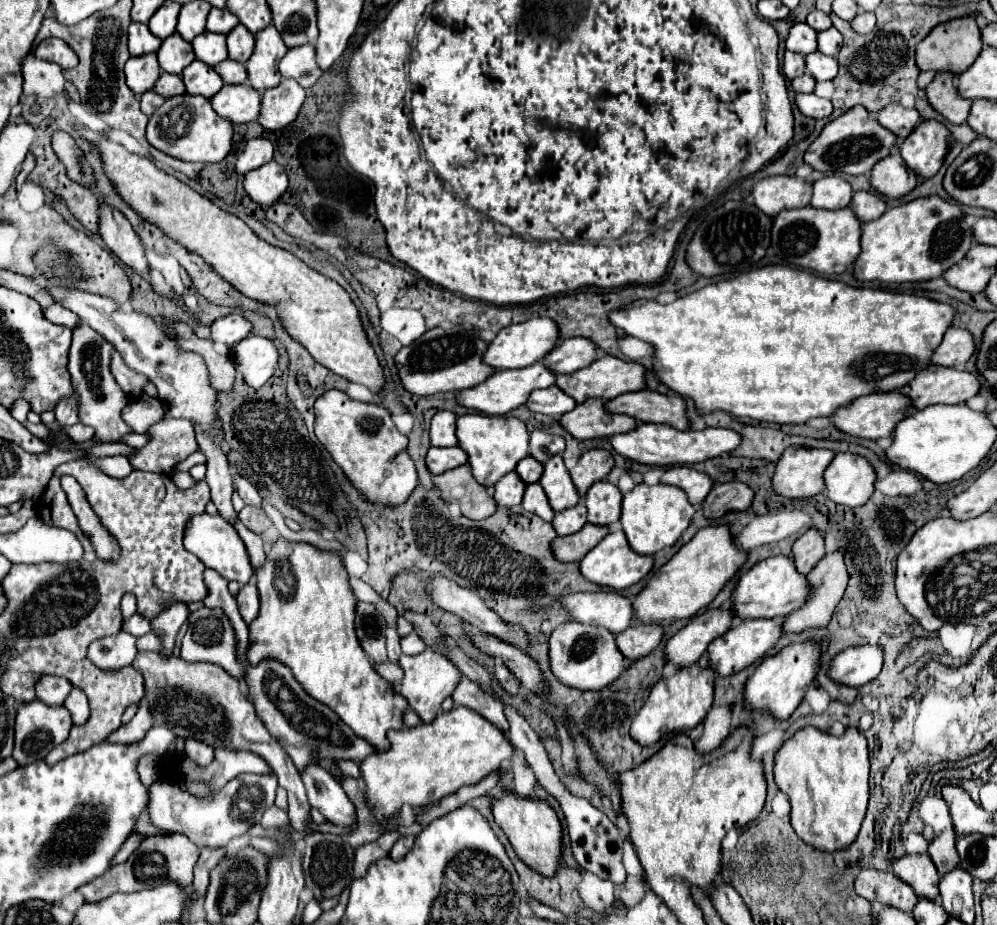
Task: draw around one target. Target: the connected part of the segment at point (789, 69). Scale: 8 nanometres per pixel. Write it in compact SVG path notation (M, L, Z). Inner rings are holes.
M786 50L782 70L784 70L784 74L786 74L790 80L796 78L796 76L802 76L802 74L806 72L806 70L804 70L804 58L802 58L800 54L796 54L796 52L788 52L788 50Z

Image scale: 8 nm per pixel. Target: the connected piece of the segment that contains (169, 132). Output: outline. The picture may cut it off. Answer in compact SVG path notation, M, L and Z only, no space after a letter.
M180 94L168 98L148 120L146 130L148 142L186 162L220 162L228 156L232 150L232 138L234 138L234 124L230 120L222 120L222 116L216 116L214 108L210 106L210 100L204 100L204 96L192 96L192 94Z

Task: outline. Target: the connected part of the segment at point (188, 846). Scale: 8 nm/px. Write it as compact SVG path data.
M164 834L164 836L148 836L140 842L140 846L130 854L124 864L116 864L106 870L104 876L80 886L80 892L90 902L100 902L116 892L138 892L144 888L156 888L168 880L178 882L180 886L192 884L192 868L200 856L200 848L192 844L184 834Z

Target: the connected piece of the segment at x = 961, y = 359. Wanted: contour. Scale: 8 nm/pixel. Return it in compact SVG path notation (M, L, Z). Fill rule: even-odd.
M948 328L942 344L936 348L932 356L932 364L958 368L958 364L966 364L976 352L974 336L964 328Z

